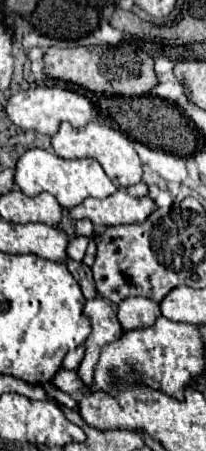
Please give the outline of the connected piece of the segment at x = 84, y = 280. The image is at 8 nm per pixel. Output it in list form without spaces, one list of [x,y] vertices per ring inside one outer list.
[[[68,261],[66,267],[68,267],[68,271],[72,273],[72,277],[78,281],[78,285],[80,285],[80,289],[82,289],[82,295],[84,295],[86,299],[96,297],[96,287],[94,287],[94,279],[92,279],[90,267],[84,265],[84,263],[78,263],[78,261]]]

